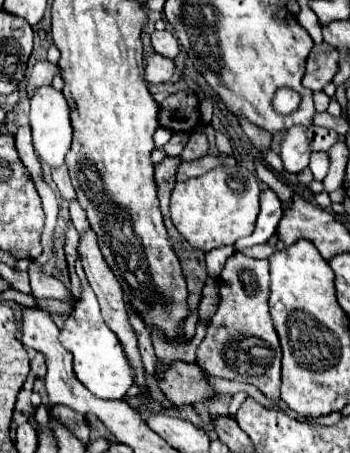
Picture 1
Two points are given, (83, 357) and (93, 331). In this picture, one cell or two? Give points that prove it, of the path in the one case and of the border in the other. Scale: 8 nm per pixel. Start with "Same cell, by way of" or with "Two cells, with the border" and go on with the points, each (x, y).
Same cell, by way of (90, 344)

